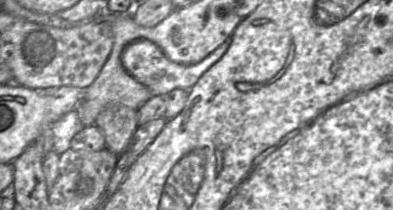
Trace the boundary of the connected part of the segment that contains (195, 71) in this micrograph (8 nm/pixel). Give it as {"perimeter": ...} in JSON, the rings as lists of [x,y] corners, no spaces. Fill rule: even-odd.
{"perimeter":[[[231,36],[201,62],[193,65],[184,65],[171,61],[154,43],[148,40],[138,40],[124,49],[121,55],[121,62],[125,70],[137,82],[148,88],[152,96],[166,95],[178,88],[189,91],[199,78],[223,57],[229,48],[230,41]]]}

